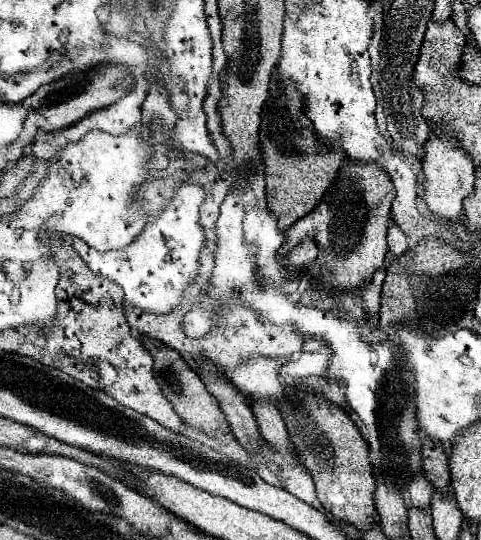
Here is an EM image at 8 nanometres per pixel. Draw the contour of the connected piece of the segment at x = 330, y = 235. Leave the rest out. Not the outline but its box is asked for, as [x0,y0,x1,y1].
[286,158,394,290]

